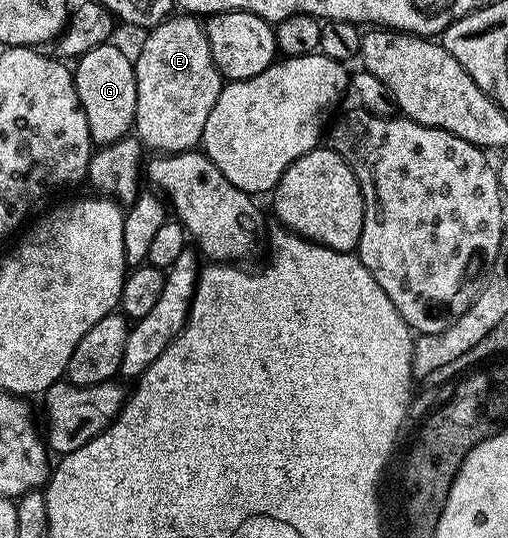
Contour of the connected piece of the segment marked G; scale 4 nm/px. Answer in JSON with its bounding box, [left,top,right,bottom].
[73,42,137,145]

